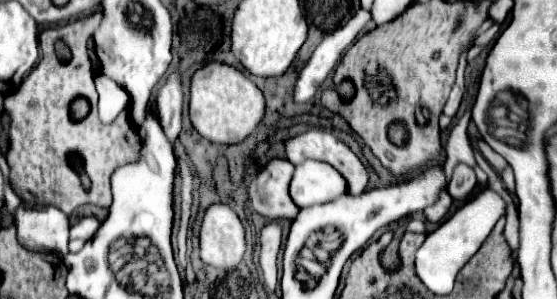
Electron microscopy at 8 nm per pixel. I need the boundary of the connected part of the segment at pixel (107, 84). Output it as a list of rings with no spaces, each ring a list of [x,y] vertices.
[[[98,75],[96,89],[98,89],[98,115],[102,122],[113,122],[123,109],[130,106],[130,95],[116,81]]]

